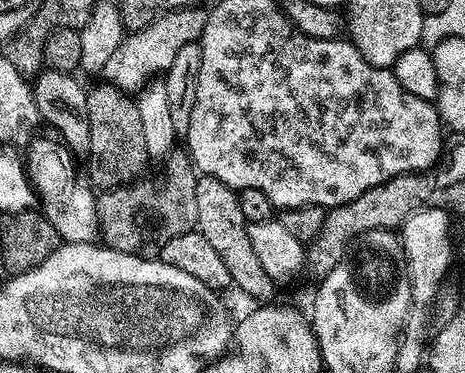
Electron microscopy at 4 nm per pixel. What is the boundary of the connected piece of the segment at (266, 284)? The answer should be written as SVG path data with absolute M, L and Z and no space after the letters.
M201 175L196 186L196 201L198 209L197 231L204 236L208 244L212 245L212 248L217 250L220 258L227 265L231 283L256 300L255 303L271 303L276 291L278 291L278 286L260 264L256 251L250 243L249 222L244 216L244 212L241 211L237 191L214 177Z

